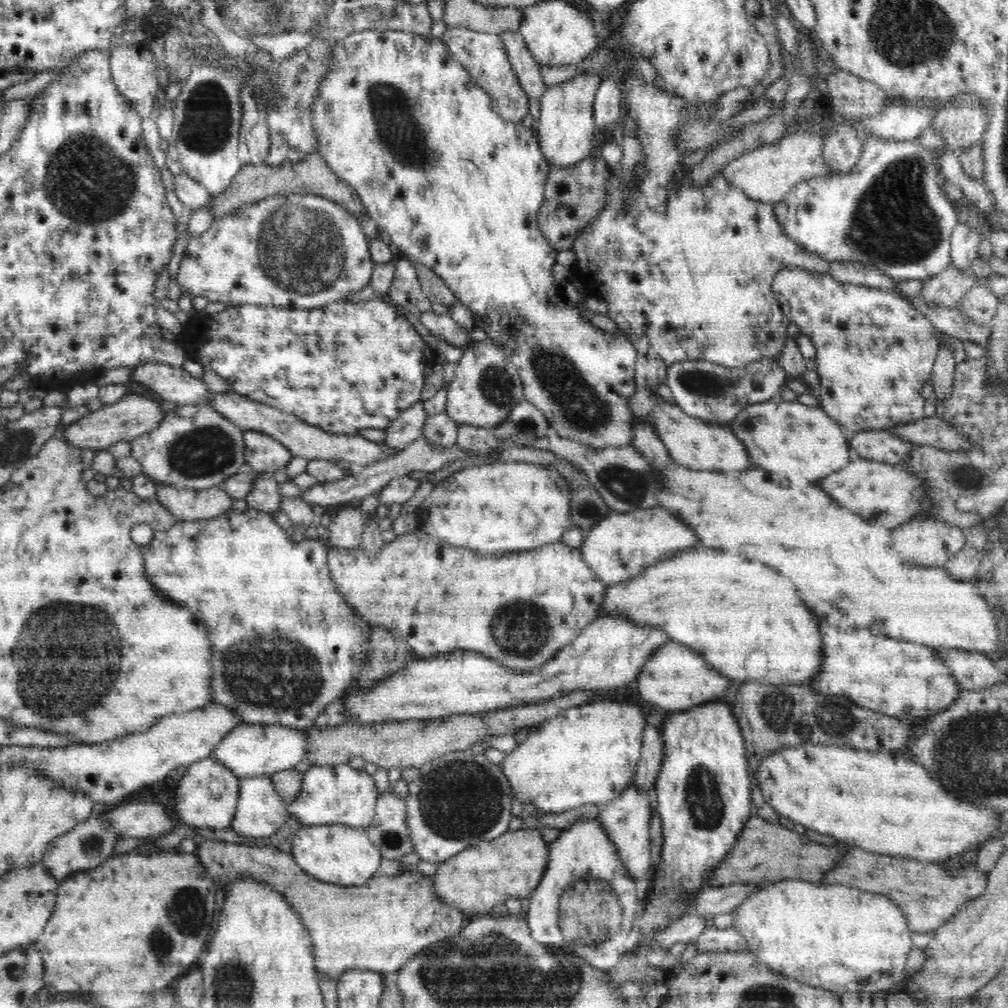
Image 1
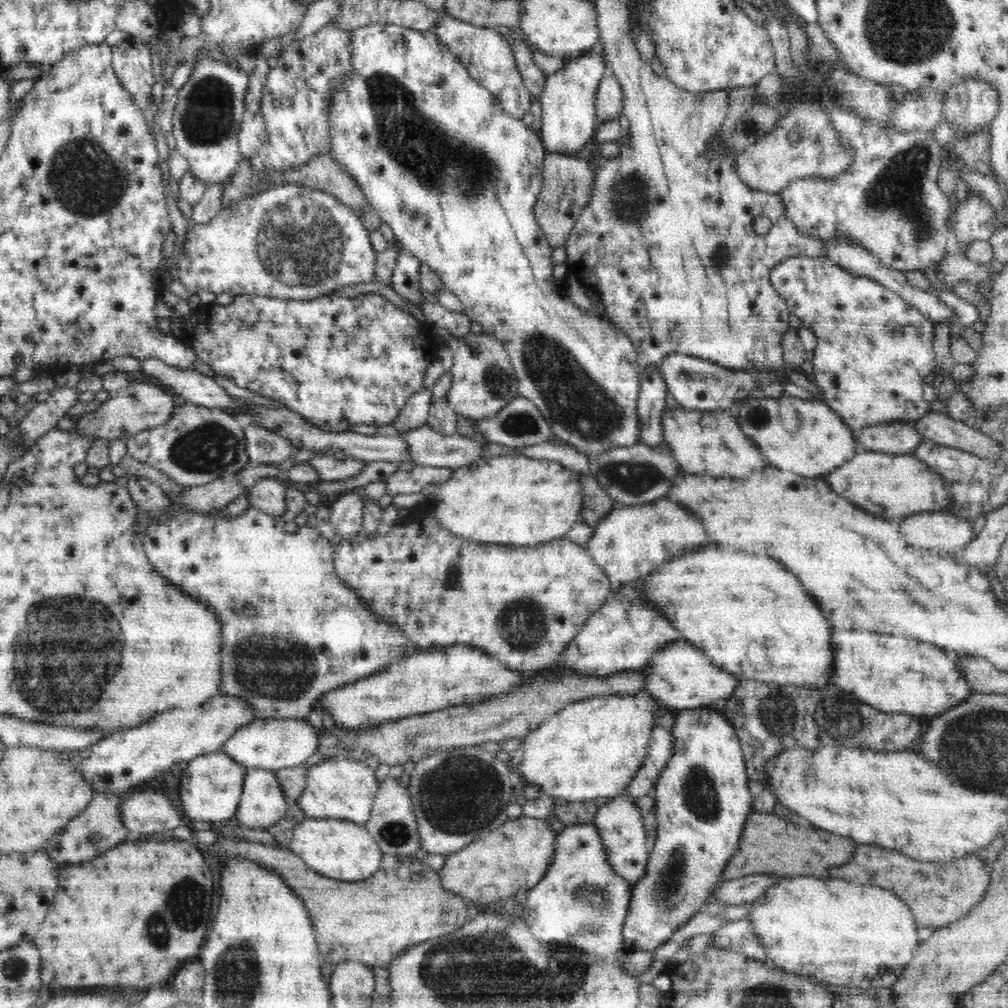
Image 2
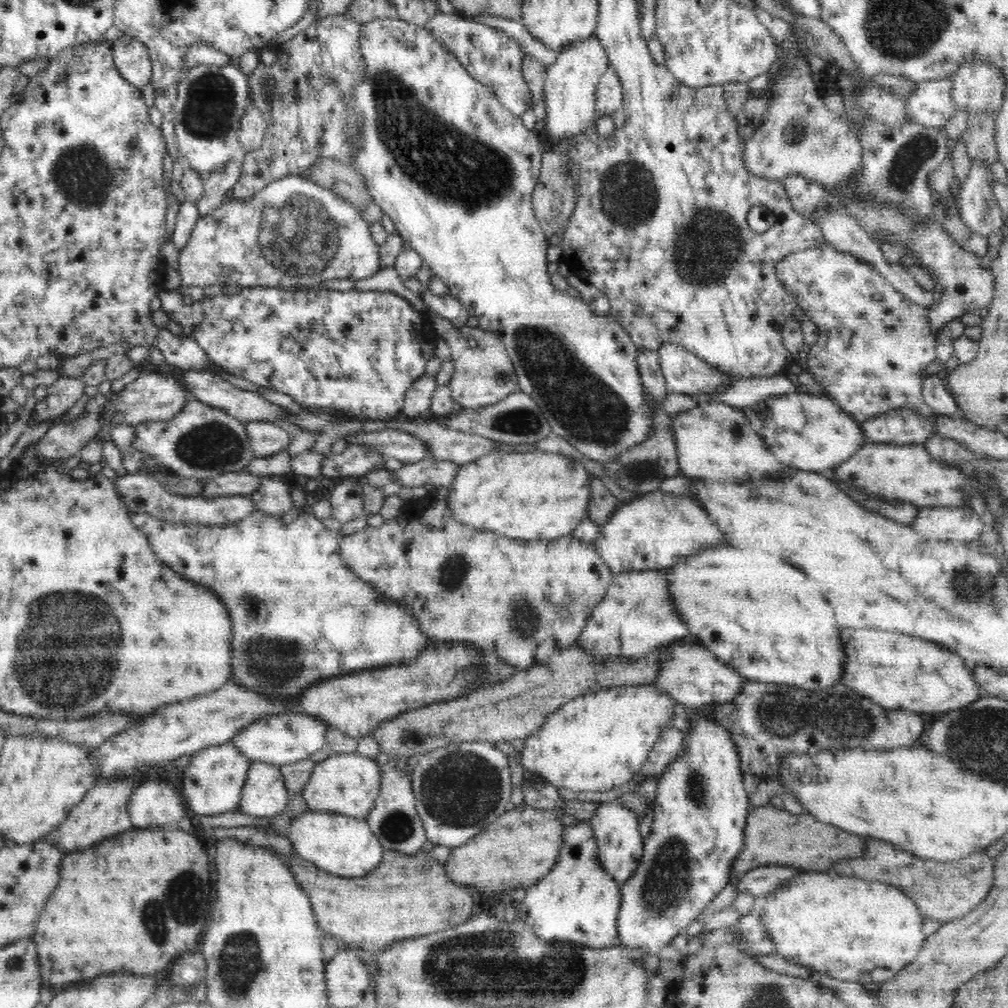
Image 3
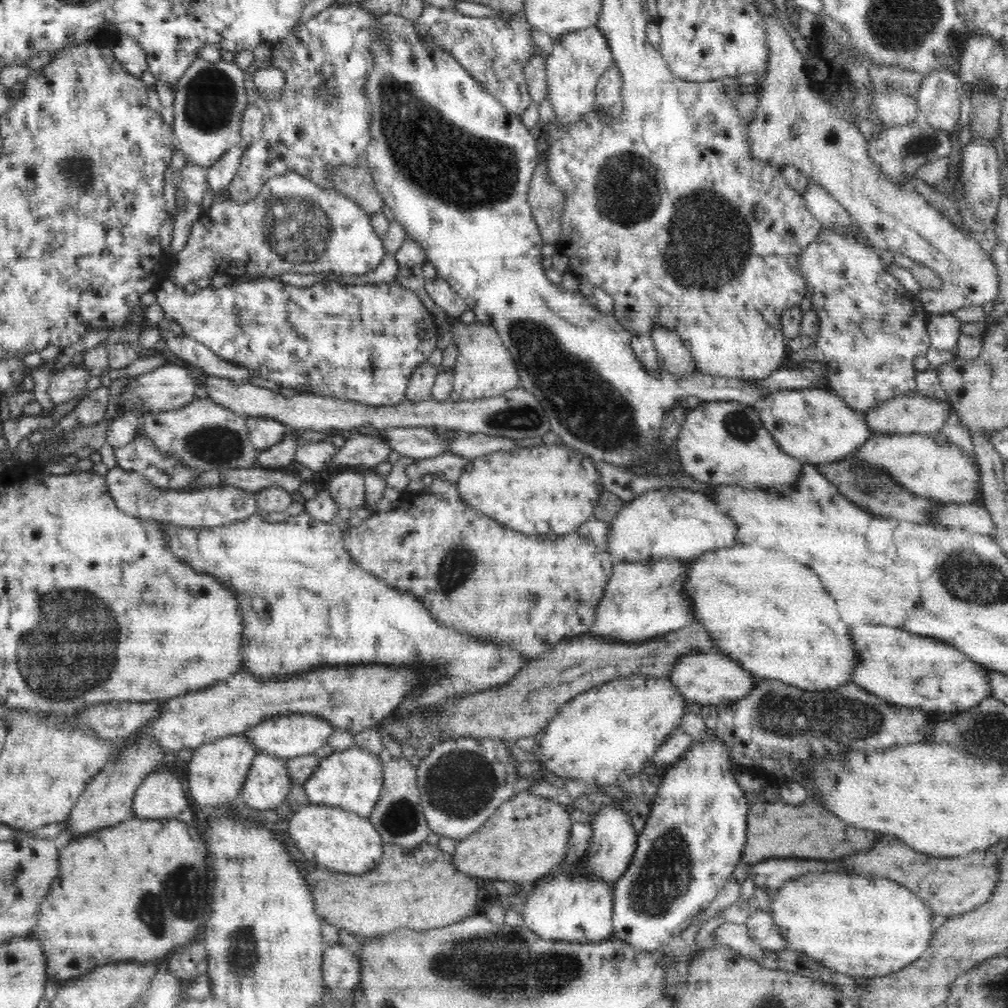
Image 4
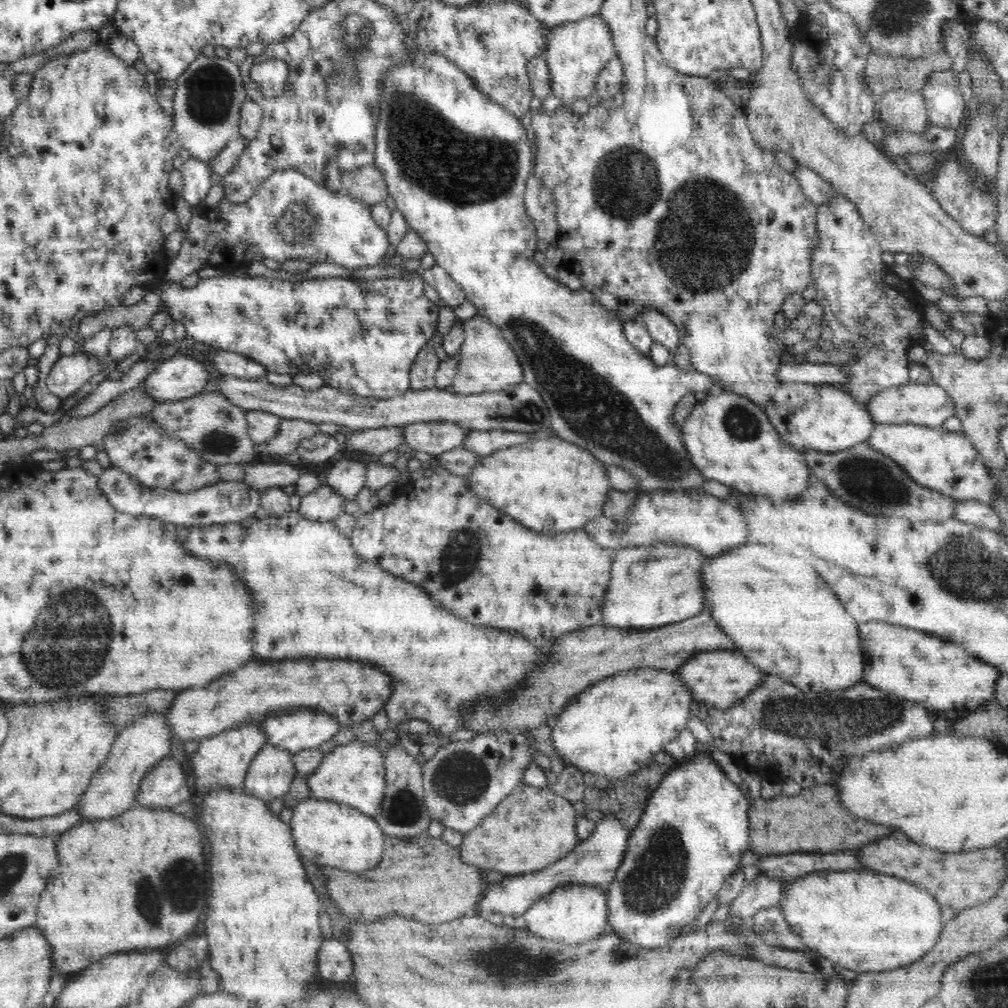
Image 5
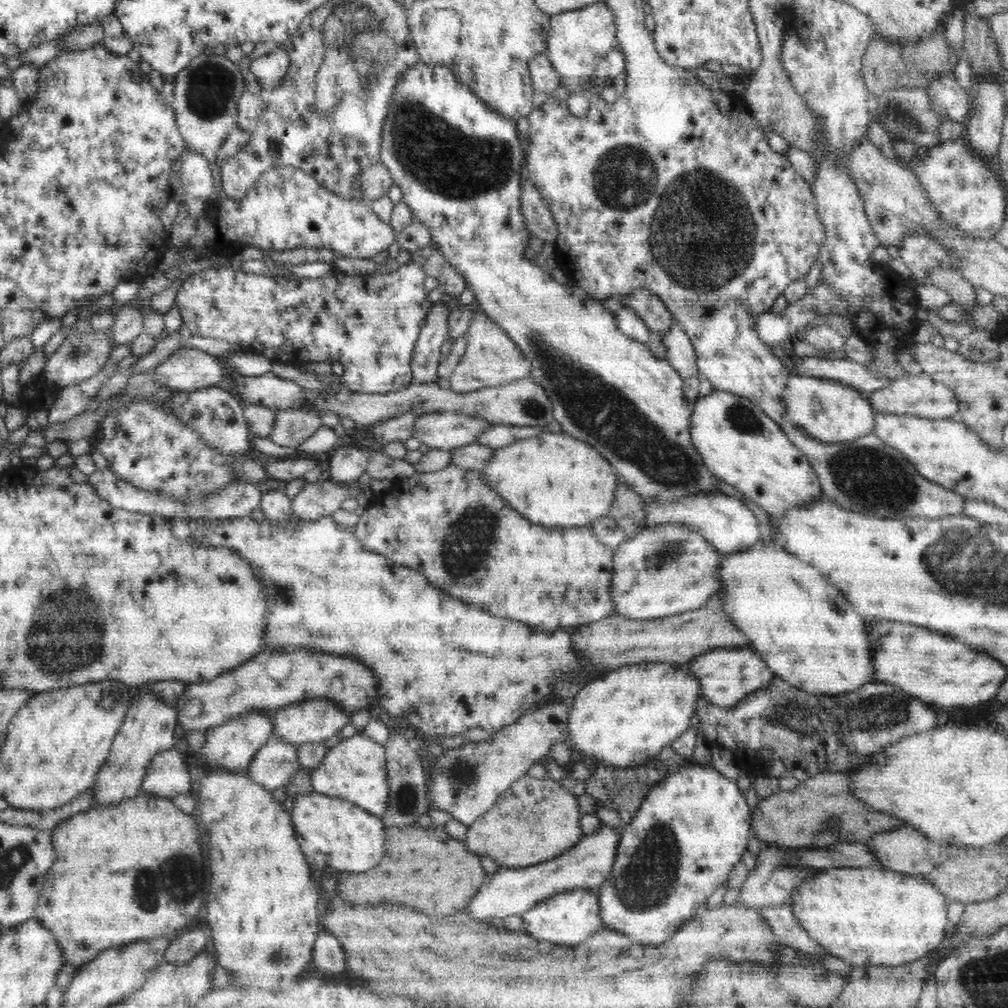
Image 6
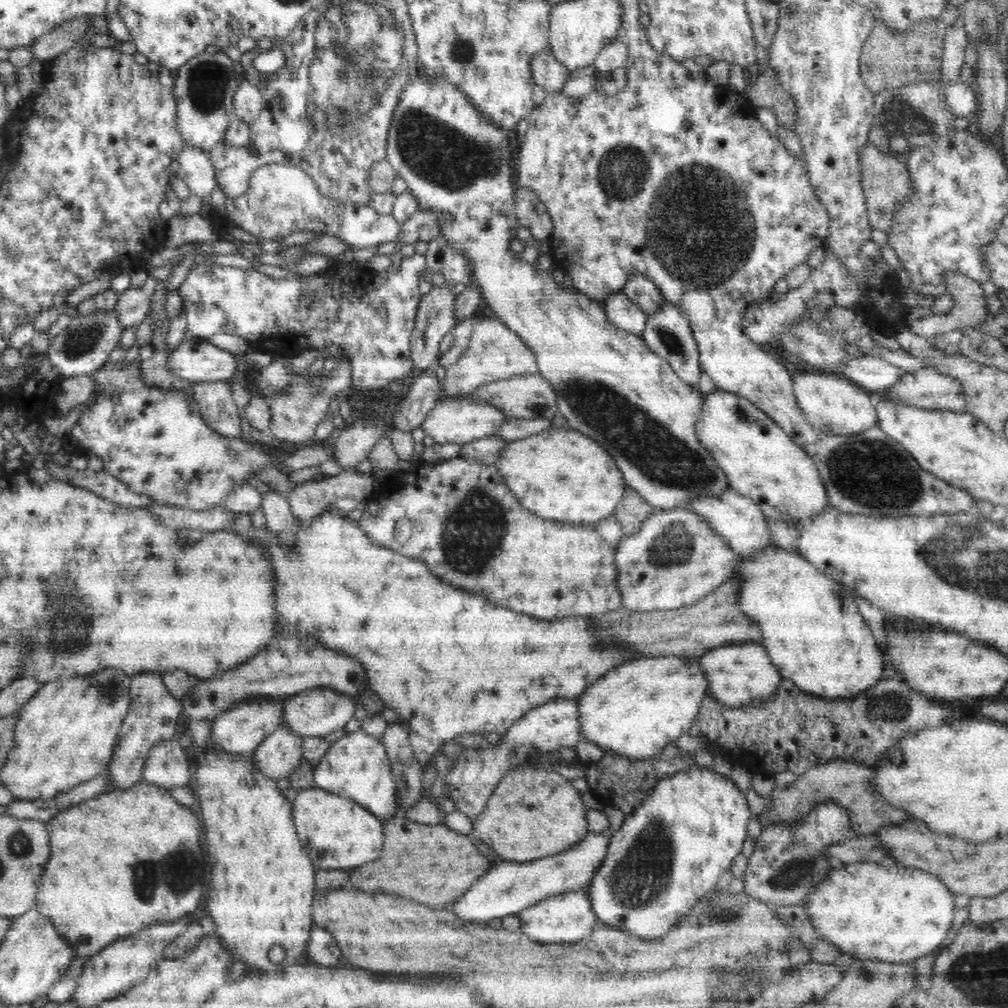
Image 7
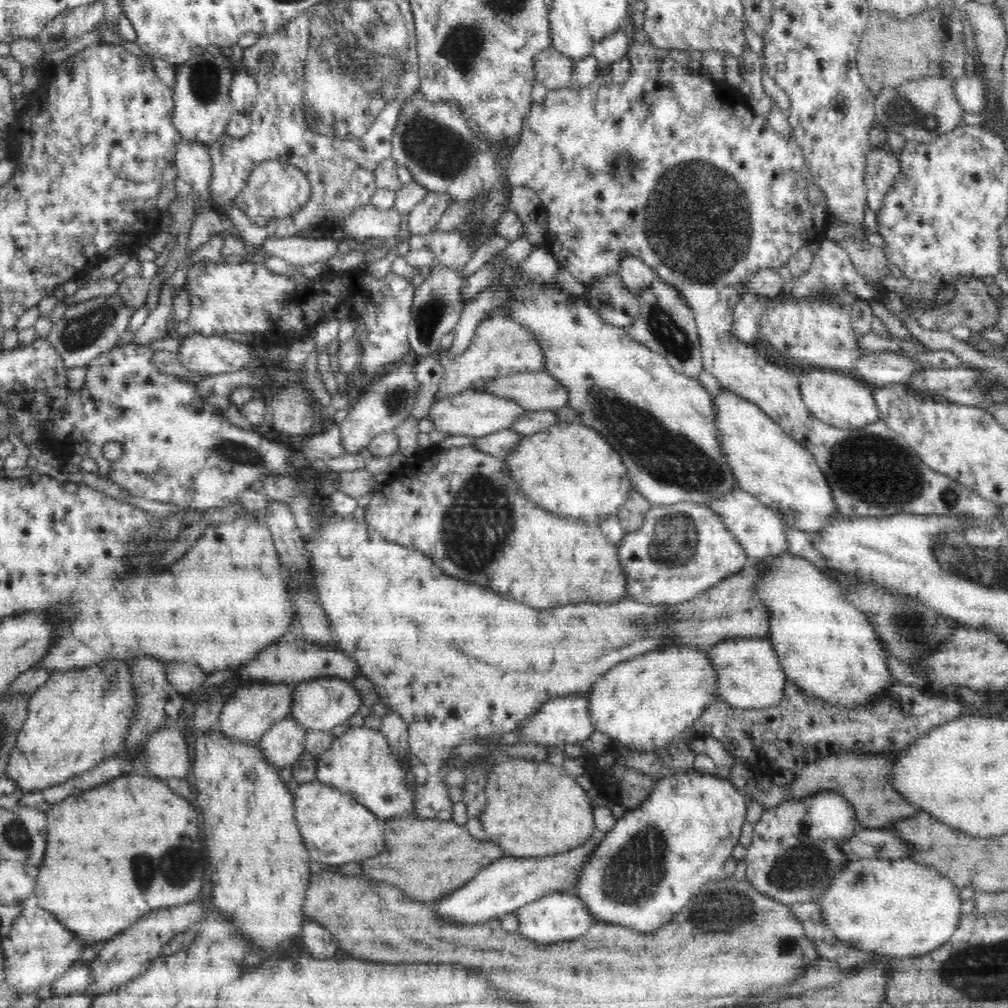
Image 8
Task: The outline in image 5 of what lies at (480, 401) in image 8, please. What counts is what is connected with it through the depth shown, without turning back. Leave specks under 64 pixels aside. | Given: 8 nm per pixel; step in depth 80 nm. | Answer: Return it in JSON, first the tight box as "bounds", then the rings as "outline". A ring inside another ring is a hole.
{"bounds":[402,421,470,457],"outline":[[[448,421],[415,422],[402,428],[402,437],[413,448],[412,452],[427,452],[436,457],[462,447],[470,431]]]}

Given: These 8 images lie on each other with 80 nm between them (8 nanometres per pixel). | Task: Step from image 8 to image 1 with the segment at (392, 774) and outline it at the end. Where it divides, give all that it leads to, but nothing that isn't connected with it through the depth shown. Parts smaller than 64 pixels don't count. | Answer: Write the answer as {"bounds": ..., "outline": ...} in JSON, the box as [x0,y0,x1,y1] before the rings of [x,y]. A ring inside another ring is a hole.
{"bounds":[288,763,379,828],"outline":[[[344,763],[332,766],[311,766],[304,774],[302,790],[290,804],[288,814],[298,818],[300,826],[348,825],[354,828],[370,826],[379,797],[373,776],[364,769],[354,769]]]}

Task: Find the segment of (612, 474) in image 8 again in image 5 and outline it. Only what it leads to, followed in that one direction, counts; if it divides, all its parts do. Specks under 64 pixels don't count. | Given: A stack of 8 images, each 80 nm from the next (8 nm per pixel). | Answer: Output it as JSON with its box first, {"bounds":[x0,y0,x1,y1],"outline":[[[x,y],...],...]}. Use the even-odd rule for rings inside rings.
{"bounds":[466,436,611,534],"outline":[[[553,436],[533,439],[490,453],[477,462],[466,478],[467,486],[470,486],[473,494],[480,497],[483,502],[489,502],[503,514],[506,512],[530,530],[550,534],[582,529],[588,522],[603,514],[608,492],[611,490],[606,468],[607,466],[594,458],[590,452]]]}

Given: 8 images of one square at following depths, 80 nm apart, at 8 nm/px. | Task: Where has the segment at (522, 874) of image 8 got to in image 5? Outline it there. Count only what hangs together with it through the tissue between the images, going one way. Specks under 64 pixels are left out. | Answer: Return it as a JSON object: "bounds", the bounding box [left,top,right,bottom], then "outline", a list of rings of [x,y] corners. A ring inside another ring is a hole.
{"bounds":[474,814,631,917],"outline":[[[605,814],[605,817],[596,823],[594,832],[586,840],[581,840],[564,858],[557,860],[553,865],[548,865],[545,869],[534,873],[504,876],[498,884],[489,883],[474,912],[483,916],[493,912],[500,913],[504,917],[523,915],[538,898],[550,894],[560,886],[570,884],[586,884],[599,886],[604,891],[609,890],[616,869],[625,857],[630,831],[631,828],[625,826],[616,814]]]}

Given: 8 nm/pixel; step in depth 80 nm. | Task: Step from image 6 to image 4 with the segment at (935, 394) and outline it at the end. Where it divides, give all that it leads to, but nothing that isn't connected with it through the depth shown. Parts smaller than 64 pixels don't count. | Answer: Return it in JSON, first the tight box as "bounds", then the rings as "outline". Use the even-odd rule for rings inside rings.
{"bounds":[865,391,951,435],"outline":[[[919,391],[909,395],[887,398],[865,412],[866,423],[874,433],[922,433],[940,435],[941,428],[950,416],[951,403],[925,396]]]}

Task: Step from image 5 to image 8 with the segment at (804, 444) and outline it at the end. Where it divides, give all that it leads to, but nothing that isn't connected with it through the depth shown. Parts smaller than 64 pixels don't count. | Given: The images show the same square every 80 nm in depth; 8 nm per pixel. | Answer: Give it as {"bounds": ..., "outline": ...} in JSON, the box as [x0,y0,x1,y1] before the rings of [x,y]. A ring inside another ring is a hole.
{"bounds":[798,370,880,429],"outline":[[[812,370],[798,376],[798,387],[808,410],[818,420],[842,429],[859,429],[880,419],[873,389],[857,380],[854,375],[828,370]]]}

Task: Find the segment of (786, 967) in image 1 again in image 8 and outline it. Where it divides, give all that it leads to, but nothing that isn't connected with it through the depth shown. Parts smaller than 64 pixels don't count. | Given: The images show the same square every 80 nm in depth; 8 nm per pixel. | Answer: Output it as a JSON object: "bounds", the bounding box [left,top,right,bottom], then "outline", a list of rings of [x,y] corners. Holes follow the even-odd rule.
{"bounds":[818,858,963,958],"outline":[[[861,858],[844,864],[818,905],[830,933],[850,947],[889,958],[914,958],[951,940],[963,918],[960,889],[946,875],[912,859]]]}

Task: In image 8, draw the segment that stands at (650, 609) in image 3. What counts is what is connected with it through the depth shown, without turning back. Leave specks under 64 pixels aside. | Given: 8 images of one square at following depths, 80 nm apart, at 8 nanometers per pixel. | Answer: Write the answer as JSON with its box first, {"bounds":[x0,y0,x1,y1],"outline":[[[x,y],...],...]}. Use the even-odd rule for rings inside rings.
{"bounds":[618,502,751,605],"outline":[[[678,502],[674,505],[651,506],[642,526],[625,538],[618,548],[620,563],[626,575],[626,597],[652,605],[678,605],[696,598],[706,589],[736,571],[742,571],[751,560],[737,542],[734,533],[724,525],[723,519],[703,502]]]}

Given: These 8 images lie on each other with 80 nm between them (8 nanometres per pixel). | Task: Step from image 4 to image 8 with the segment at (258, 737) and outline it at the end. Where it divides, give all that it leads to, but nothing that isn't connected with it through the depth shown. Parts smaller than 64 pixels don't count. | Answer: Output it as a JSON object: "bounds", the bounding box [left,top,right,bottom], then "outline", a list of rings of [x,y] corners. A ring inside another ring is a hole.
{"bounds":[290,677,362,731],"outline":[[[318,677],[295,686],[292,692],[290,715],[294,717],[294,721],[298,721],[300,726],[307,731],[330,731],[339,724],[346,724],[362,705],[360,695],[358,695],[358,691],[350,681],[340,677]]]}

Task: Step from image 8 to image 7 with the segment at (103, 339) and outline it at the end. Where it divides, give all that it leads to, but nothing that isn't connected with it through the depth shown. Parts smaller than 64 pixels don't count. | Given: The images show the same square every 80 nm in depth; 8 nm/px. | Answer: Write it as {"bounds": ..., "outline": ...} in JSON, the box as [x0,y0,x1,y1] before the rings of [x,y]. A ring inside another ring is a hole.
{"bounds":[48,308,122,379],"outline":[[[115,308],[110,309],[107,313],[102,310],[83,315],[78,313],[70,319],[68,328],[62,330],[49,342],[48,359],[56,367],[56,371],[60,373],[62,379],[79,374],[90,375],[108,361],[110,352],[118,345],[122,331],[122,321]]]}

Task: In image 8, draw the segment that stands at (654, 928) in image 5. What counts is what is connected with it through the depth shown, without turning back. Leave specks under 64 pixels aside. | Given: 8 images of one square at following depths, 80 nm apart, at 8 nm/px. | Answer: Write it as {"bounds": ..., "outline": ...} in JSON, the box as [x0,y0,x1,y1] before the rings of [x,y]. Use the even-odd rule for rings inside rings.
{"bounds":[571,770,748,933],"outline":[[[681,770],[677,773],[670,773],[668,778],[660,779],[659,782],[653,784],[651,793],[644,799],[644,802],[641,802],[636,808],[626,811],[622,818],[616,821],[612,830],[605,832],[604,838],[587,858],[571,892],[582,899],[584,906],[598,922],[622,925],[644,933],[655,931],[657,928],[672,922],[674,913],[686,906],[694,895],[700,893],[701,888],[708,881],[714,881],[723,876],[724,863],[732,856],[734,847],[739,843],[738,838],[740,838],[742,824],[746,818],[747,799],[748,797],[737,790],[728,781],[728,778],[719,777],[717,774],[712,775],[696,770]]]}

